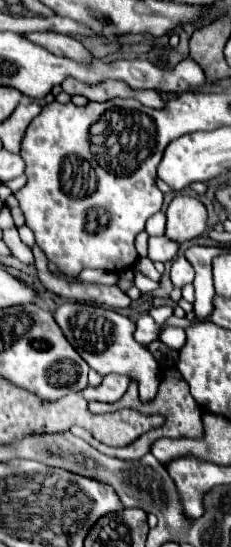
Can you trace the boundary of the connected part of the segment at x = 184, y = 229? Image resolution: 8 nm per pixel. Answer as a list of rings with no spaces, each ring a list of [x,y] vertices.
[[[175,196],[167,208],[165,236],[177,242],[191,240],[207,230],[207,208],[191,196]]]

